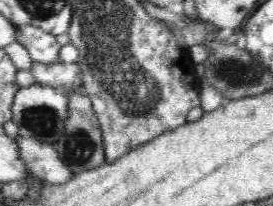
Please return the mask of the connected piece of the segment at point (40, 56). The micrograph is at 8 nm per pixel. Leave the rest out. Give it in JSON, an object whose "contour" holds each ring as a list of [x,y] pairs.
{"contour":[[[26,25],[18,28],[18,36],[19,43],[26,47],[33,62],[42,64],[59,62],[61,46],[52,33]]]}

